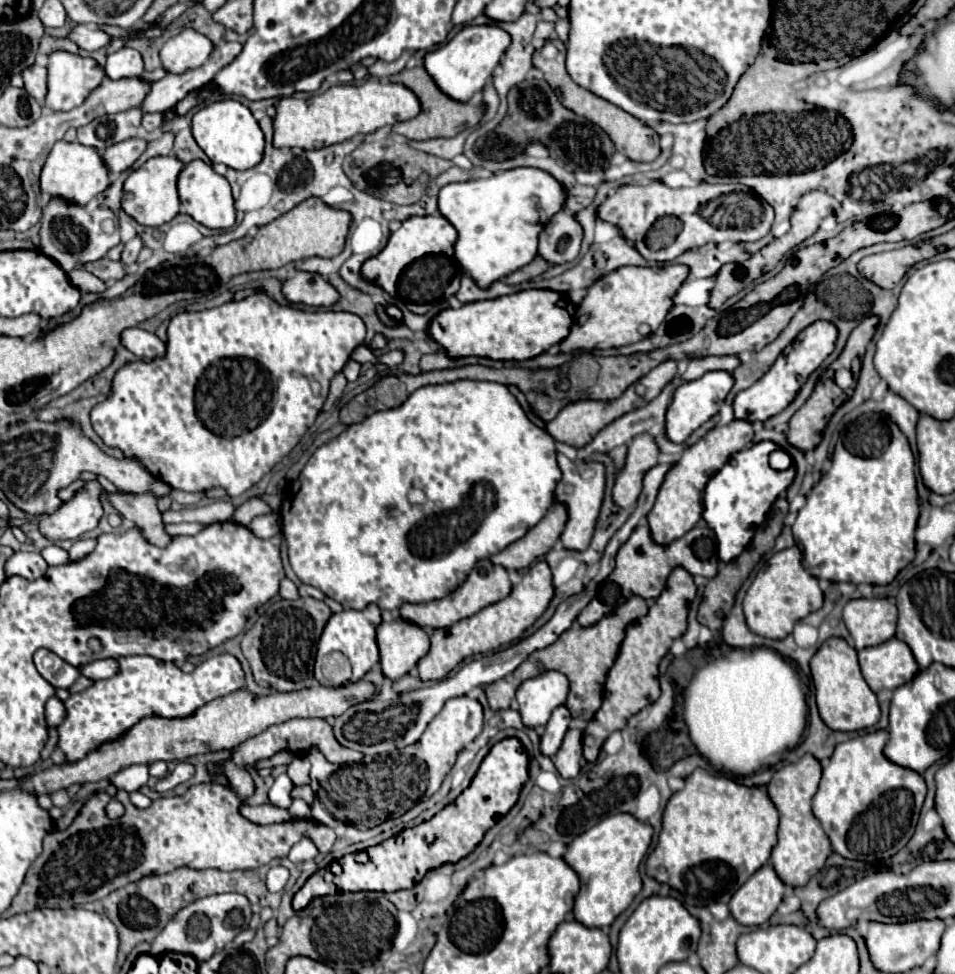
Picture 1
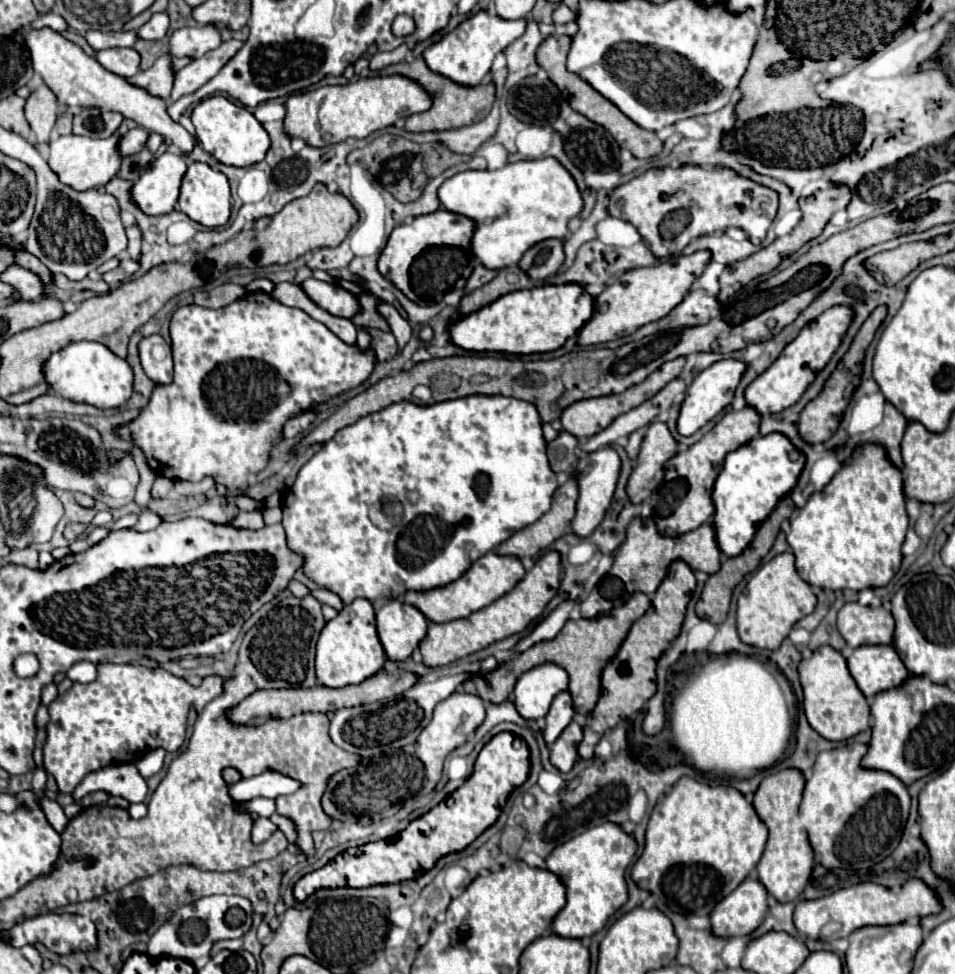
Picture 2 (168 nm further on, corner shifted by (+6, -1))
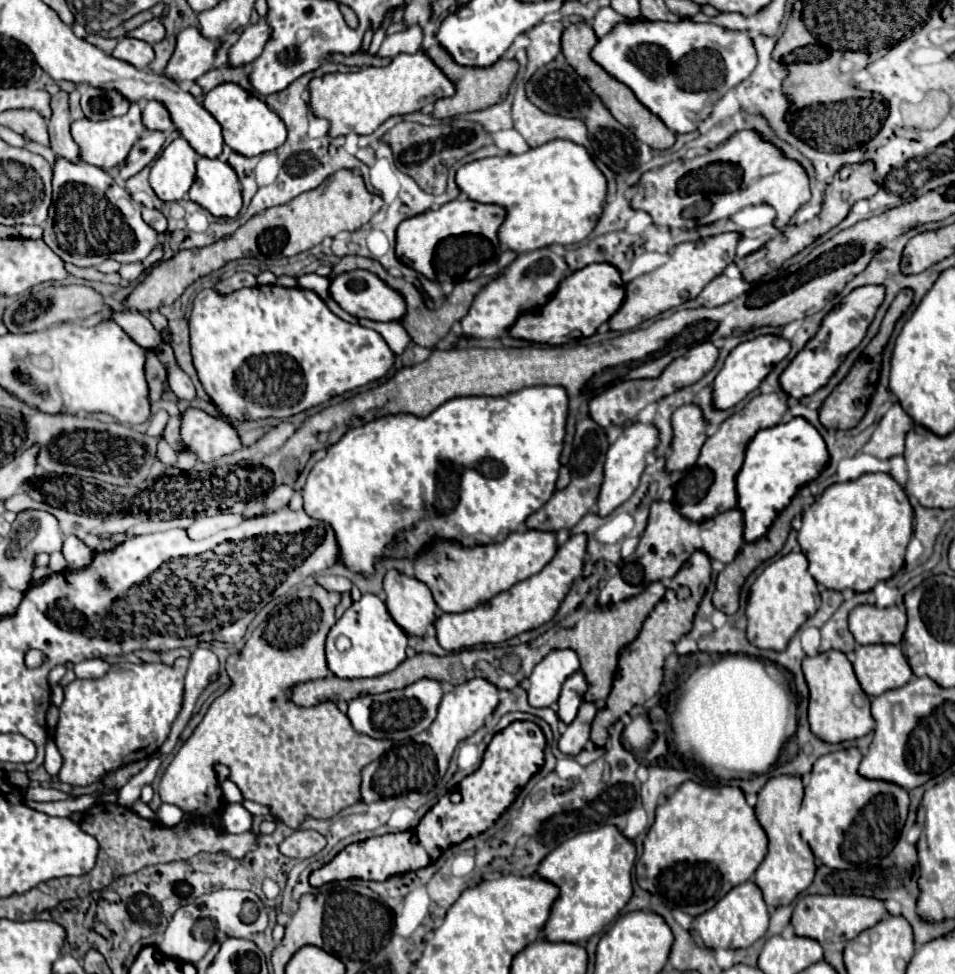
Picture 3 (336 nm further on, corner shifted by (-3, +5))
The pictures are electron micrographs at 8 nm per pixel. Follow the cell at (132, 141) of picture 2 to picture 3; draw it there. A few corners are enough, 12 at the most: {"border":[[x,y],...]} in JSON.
{"border":[[148,102],[142,122],[148,130],[172,132],[174,124],[160,102]]}

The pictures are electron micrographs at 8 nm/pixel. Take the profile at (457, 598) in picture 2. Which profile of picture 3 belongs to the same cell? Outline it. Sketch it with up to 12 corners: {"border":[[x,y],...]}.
{"border":[[554,532],[436,542],[416,578],[444,612],[478,608],[552,560]]}

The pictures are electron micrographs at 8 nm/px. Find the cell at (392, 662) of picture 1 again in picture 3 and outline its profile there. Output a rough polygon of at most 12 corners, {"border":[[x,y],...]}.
{"border":[[390,570],[386,608],[410,638],[436,620],[426,584]]}

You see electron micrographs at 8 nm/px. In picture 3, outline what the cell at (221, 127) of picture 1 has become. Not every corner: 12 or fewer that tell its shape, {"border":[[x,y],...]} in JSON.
{"border":[[226,82],[202,106],[224,142],[260,156],[286,142],[286,126],[262,100]]}

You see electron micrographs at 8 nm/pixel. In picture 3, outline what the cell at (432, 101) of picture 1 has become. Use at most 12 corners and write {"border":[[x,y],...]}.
{"border":[[442,46],[426,54],[456,86],[434,118],[490,108],[506,98],[516,60],[488,68],[456,64]]}

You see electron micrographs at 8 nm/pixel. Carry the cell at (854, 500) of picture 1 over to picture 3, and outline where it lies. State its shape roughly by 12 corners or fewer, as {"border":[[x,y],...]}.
{"border":[[832,484],[798,544],[826,588],[868,592],[904,566],[906,490]]}

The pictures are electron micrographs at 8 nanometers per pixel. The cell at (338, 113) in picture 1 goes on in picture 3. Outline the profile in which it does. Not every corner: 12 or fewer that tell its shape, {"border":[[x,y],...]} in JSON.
{"border":[[422,28],[384,38],[382,68],[310,80],[328,136],[372,134],[454,94]]}

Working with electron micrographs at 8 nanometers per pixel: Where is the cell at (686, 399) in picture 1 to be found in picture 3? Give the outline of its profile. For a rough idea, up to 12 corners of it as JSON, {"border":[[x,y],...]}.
{"border":[[788,340],[738,344],[714,378],[712,408],[728,410],[790,352]]}

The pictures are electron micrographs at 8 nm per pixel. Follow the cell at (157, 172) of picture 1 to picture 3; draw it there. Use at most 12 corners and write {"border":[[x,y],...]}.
{"border":[[176,138],[152,162],[150,186],[164,202],[182,200],[196,152]]}

